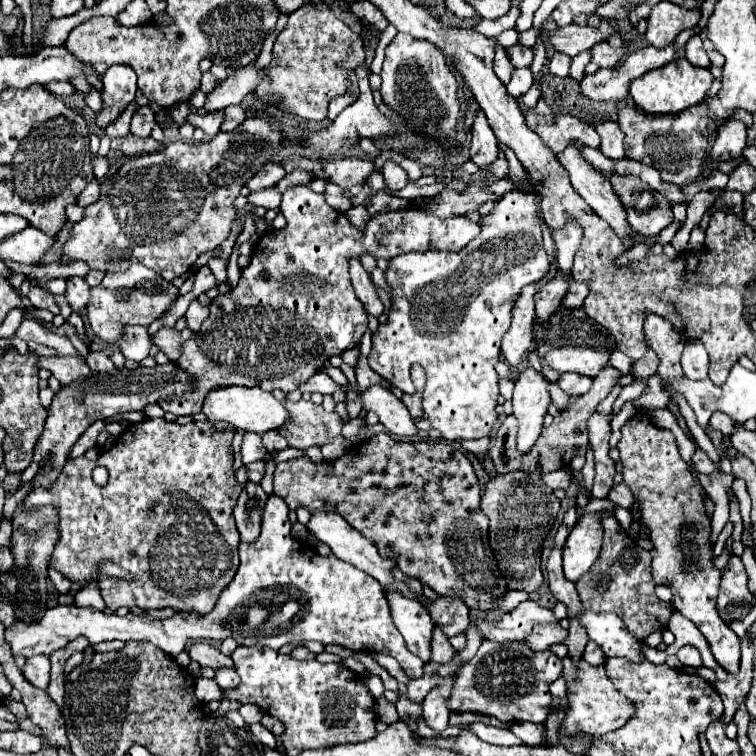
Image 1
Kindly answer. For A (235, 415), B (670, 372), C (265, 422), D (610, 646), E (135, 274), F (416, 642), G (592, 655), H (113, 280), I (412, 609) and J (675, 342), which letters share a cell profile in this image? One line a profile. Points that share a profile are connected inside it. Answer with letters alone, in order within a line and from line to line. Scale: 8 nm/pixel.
A C
B J
D
E H
F I
G

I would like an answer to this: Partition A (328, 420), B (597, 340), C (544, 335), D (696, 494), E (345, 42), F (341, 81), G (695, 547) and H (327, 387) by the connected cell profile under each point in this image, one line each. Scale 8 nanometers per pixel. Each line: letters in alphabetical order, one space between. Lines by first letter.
A
B C
D G
E F
H

